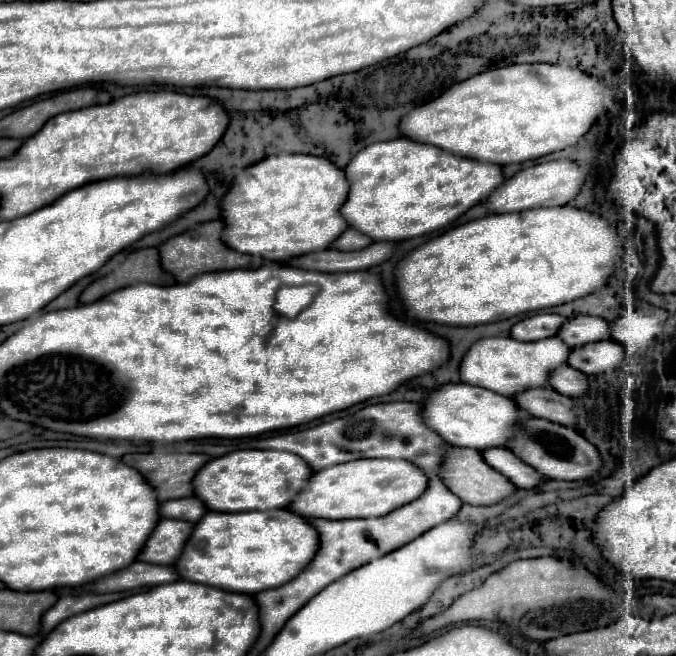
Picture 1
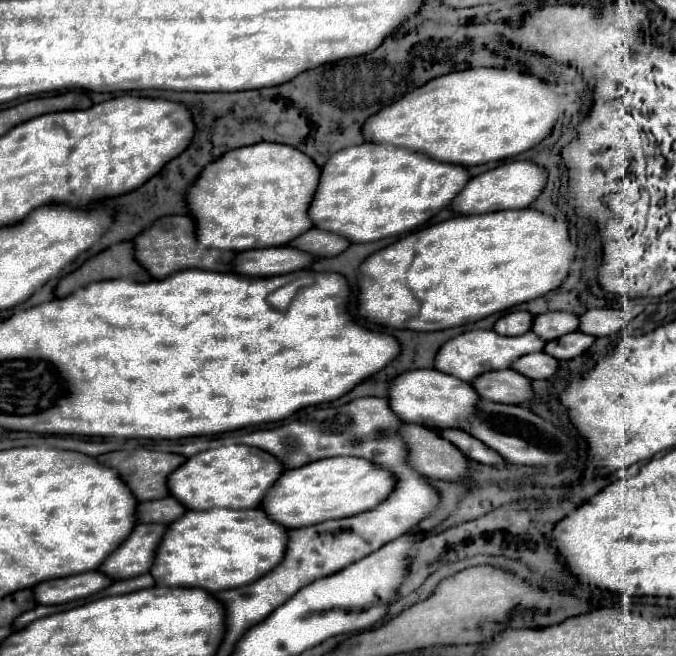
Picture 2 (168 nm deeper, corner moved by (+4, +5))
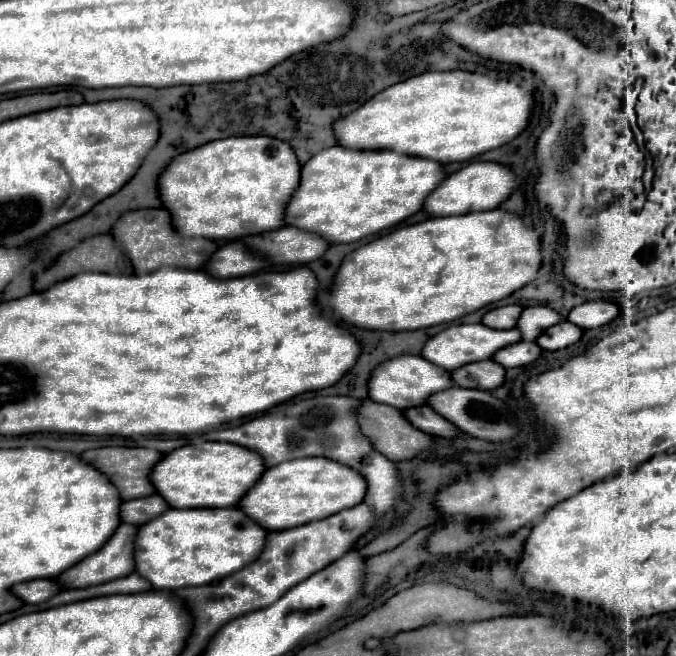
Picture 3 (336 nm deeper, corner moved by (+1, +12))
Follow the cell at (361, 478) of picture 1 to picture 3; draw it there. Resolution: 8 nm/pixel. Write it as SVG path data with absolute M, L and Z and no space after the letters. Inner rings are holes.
M323 456L299 458L267 468L261 480L239 502L239 508L257 520L257 524L273 532L301 526L337 514L345 508L353 508L365 498L365 488L365 478L359 472L353 472L353 468L345 468L345 464L337 464Z

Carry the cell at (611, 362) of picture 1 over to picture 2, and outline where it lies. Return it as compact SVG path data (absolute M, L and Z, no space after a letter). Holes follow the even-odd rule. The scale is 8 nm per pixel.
M582 331L566 333L558 339L552 339L544 345L544 353L552 355L554 359L574 359L582 355L594 343L592 335L582 335Z

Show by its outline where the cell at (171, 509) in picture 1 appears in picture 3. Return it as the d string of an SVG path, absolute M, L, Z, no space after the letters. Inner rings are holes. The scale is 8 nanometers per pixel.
M151 494L145 498L135 498L135 500L127 500L121 504L121 520L127 524L147 524L149 520L161 516L161 512L169 510L169 504L159 496L159 494Z

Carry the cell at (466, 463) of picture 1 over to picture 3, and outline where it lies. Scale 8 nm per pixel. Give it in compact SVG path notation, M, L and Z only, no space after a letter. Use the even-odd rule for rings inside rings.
M365 400L365 404L359 408L359 426L361 426L361 432L365 436L369 436L369 440L373 442L373 448L379 450L381 454L385 454L393 462L415 458L417 454L431 450L431 446L433 446L433 438L429 434L421 432L419 428L415 428L399 408L393 408L387 404L377 404L373 400Z

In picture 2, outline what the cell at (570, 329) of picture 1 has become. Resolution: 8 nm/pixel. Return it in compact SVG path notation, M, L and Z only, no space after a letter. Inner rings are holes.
M542 313L536 315L532 321L532 331L544 339L558 339L558 335L566 335L566 331L576 331L578 329L578 317L572 313Z

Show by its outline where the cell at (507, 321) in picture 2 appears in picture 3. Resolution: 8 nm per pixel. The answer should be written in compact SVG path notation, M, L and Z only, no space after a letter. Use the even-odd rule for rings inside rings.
M517 304L493 308L483 316L483 324L489 328L497 328L497 330L509 330L509 328L517 326L521 312L523 312L523 308Z

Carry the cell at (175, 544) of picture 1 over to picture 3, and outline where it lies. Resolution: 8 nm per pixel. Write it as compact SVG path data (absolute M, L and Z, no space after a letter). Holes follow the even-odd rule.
M121 524L99 552L81 560L81 564L63 572L57 580L65 588L87 588L133 574L133 540L137 538L137 528Z

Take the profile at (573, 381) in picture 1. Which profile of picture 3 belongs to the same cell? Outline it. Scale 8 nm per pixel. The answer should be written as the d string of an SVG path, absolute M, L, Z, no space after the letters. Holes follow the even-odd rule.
M523 340L521 344L511 344L509 348L501 348L501 352L493 356L493 360L503 364L505 368L519 368L535 362L539 356L541 356L541 348L537 348L537 342Z

